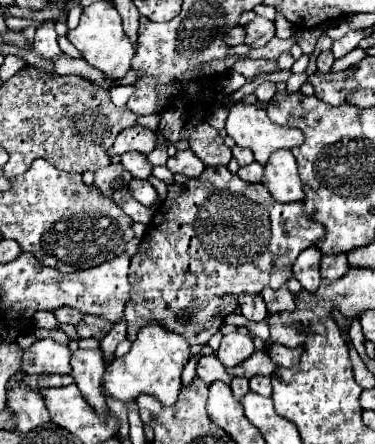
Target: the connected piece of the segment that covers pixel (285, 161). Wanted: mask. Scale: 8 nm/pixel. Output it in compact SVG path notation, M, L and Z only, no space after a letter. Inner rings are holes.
M278 150L264 164L262 184L270 190L276 202L300 202L304 198L302 182L296 170L296 160L290 150Z

